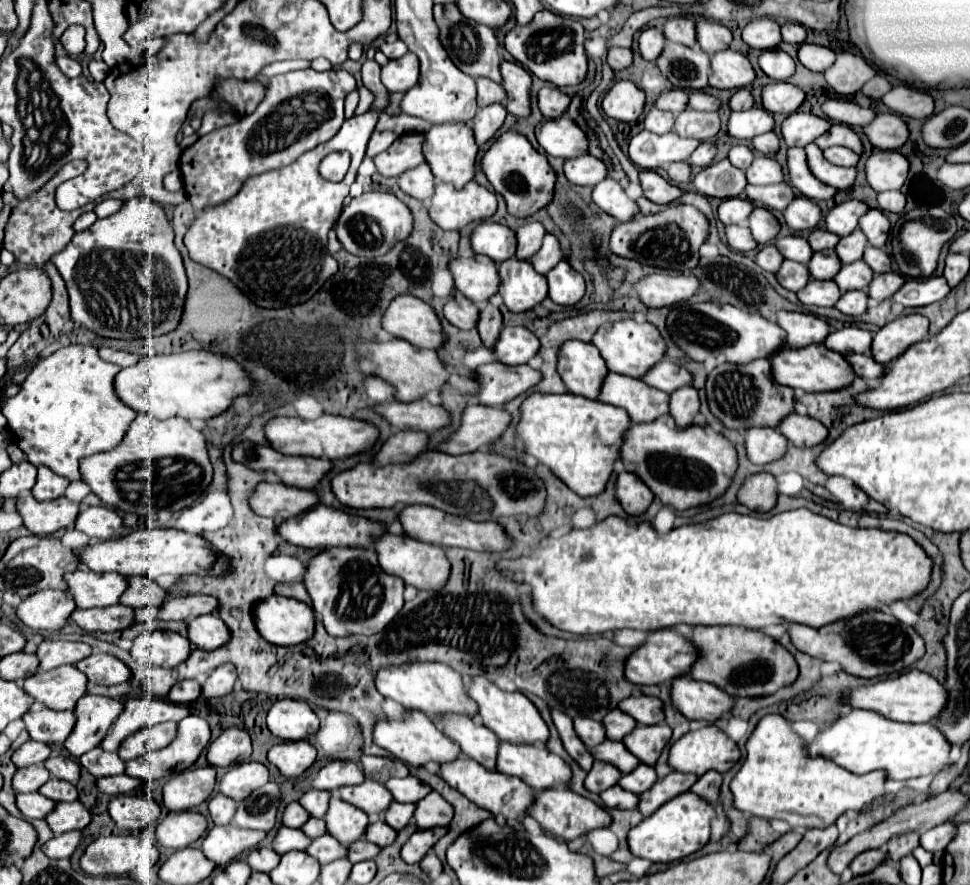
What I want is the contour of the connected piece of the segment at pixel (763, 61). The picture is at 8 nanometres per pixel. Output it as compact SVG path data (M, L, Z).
M780 49L764 51L760 55L760 67L770 79L776 79L776 81L786 81L788 77L794 75L794 69L796 69L794 59Z

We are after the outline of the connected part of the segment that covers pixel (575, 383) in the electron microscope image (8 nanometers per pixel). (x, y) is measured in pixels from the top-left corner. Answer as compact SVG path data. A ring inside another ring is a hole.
M574 339L566 341L560 349L558 373L568 391L586 399L598 399L600 383L608 375L608 367L592 343Z

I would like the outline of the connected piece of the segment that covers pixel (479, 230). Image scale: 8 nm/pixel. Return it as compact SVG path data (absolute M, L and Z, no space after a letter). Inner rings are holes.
M484 221L472 233L474 253L492 257L492 261L502 263L516 253L516 233L500 223Z

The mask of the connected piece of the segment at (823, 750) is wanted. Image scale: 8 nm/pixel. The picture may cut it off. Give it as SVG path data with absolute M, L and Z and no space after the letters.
M854 709L848 715L842 715L838 721L834 721L814 741L808 743L808 753L812 757L822 755L856 775L882 769L888 773L888 779L936 775L950 763L950 743L936 729L934 723L914 725L890 721L882 715L876 715L876 711L864 709Z

